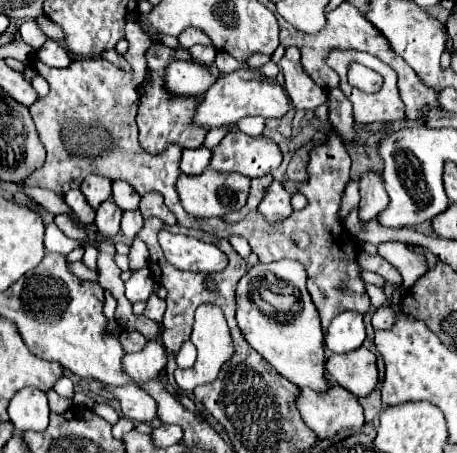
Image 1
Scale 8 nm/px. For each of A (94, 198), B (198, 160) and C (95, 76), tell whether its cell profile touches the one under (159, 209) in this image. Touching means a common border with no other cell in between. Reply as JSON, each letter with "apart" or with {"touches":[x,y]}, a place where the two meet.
{"A":"apart","B":"apart","C":{"touches":[163,201]}}

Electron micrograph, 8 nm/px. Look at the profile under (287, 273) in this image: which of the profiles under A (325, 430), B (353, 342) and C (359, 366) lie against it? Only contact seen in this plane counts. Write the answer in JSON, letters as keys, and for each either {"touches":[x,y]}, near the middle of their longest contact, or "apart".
{"A":{"touches":[315,390]},"B":{"touches":[323,344]},"C":{"touches":[324,366]}}

